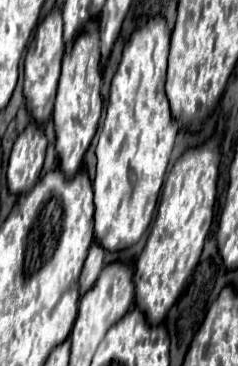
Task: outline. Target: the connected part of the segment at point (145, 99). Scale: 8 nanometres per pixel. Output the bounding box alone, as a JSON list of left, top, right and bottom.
[93,16,179,250]

